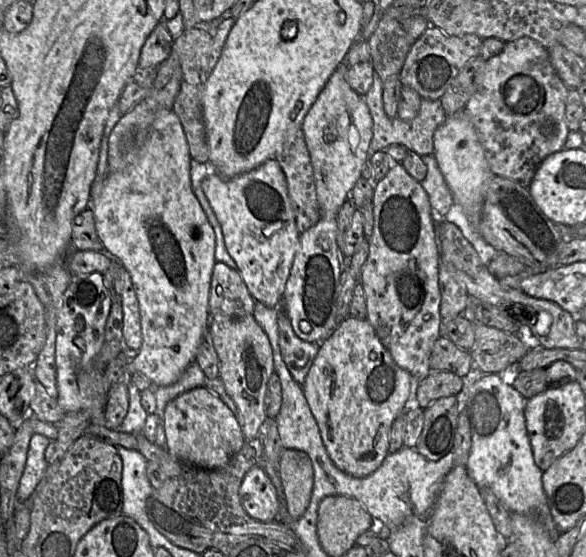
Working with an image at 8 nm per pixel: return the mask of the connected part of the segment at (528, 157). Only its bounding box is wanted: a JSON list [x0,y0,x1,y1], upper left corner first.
[463,37,570,188]

